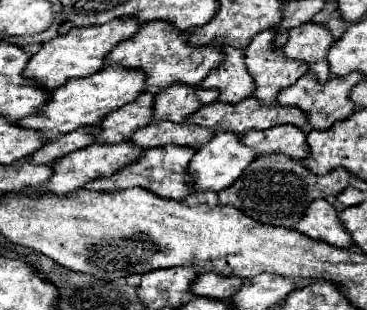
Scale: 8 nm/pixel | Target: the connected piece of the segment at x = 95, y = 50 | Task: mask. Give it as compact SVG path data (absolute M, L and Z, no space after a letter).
M124 17L124 19L112 19L104 25L98 27L80 27L80 29L70 29L66 35L58 35L52 41L44 43L42 49L30 57L26 69L22 71L22 75L26 79L36 81L42 89L46 91L54 91L60 85L64 85L70 79L82 79L82 77L90 77L96 71L100 71L104 67L104 59L106 55L124 39L132 37L136 31L140 29L136 19Z

